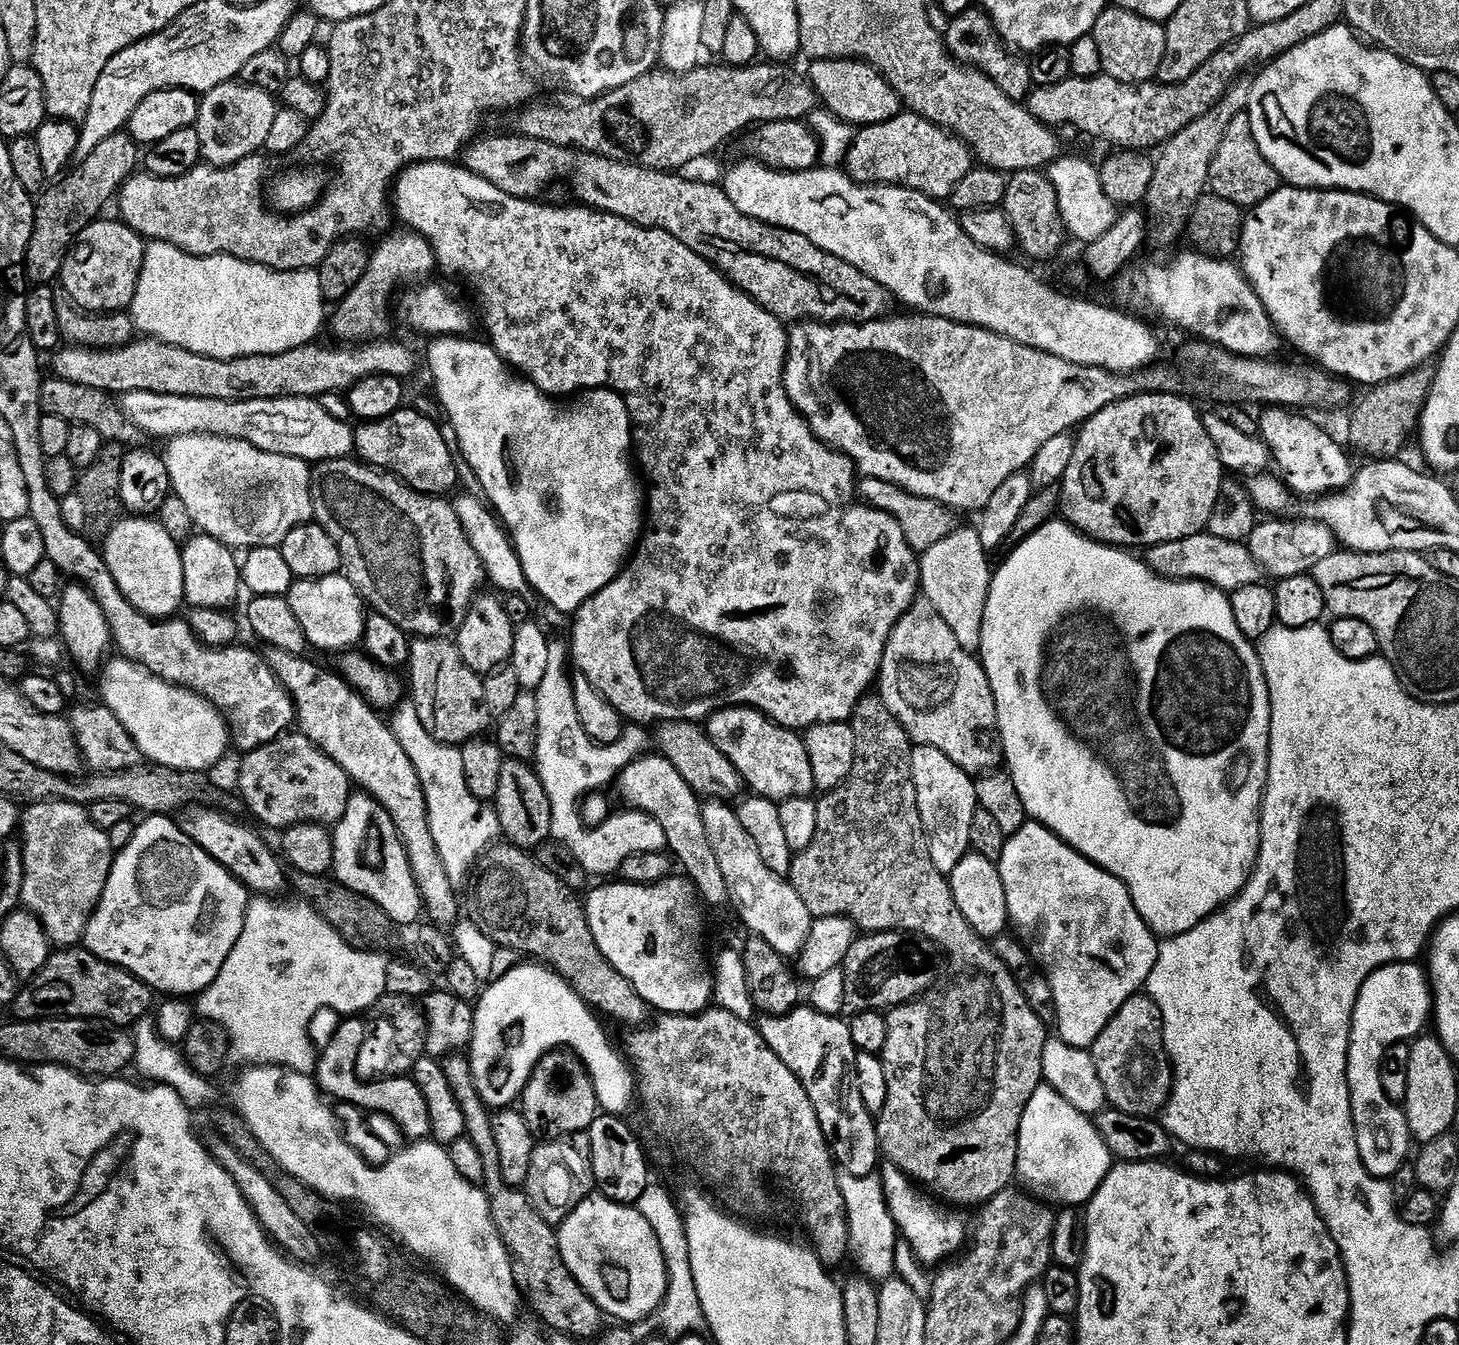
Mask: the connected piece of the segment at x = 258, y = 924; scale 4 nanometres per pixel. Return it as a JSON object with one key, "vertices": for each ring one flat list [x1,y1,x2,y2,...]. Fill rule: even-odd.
{"vertices":[[303,907,293,912,268,912,265,916,250,917,240,937,235,937,230,954,212,985,199,993,199,1015,225,1029,231,1051,236,1051,237,1058,245,1060,245,1065,279,1066,294,1072,315,1073,318,1052,308,1036,314,1014,323,1008,333,1008,341,1014,360,1014,364,1007,379,1005,386,995,389,957,380,953,383,951,368,950,356,960,357,949,350,946,334,926,324,921,319,912],[356,964,364,968,364,984,360,984]]}

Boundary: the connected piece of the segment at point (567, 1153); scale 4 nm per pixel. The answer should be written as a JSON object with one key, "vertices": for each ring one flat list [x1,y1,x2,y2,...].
{"vertices":[[568,1138,537,1143,530,1158,530,1174,522,1189,524,1195,528,1197,528,1203,545,1222,553,1226,563,1224,566,1217,594,1188,590,1153,583,1143,576,1145,572,1143,573,1141]]}

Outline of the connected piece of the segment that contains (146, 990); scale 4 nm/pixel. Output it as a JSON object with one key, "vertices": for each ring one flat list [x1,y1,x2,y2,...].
{"vertices":[[82,946,55,951,43,969,33,977,31,984,31,989,28,986,21,989,12,1005,17,1021,112,1018,113,1025,130,1026,128,1024,153,1009,156,998,155,991,148,984,144,984,124,969,97,958]]}

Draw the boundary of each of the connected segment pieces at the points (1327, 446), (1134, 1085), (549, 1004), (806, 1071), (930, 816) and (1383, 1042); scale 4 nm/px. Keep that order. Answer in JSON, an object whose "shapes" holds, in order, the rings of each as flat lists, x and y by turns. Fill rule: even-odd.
{"shapes":[[[1268,406,1263,409,1265,412,1258,416,1258,436,1268,447,1268,454,1273,465,1280,467,1279,475,1288,486,1288,491,1300,496,1312,496,1308,498,1321,498,1331,493,1337,493,1348,487,1354,479,1354,467,1348,461,1348,456,1315,424,1307,420,1307,415,1296,410]],[[1137,994,1130,997,1106,1022,1102,1034,1090,1049,1092,1061,1106,1092,1108,1104,1122,1114,1152,1118,1168,1103,1172,1094,1172,1067,1164,1051,1164,1030,1160,1011,1151,996]],[[520,964,489,988,487,985,475,1001,470,1043,472,1053,467,1053,466,1059,474,1086,489,1109,499,1110,515,1105,523,1097,524,1087,533,1070,548,1052,559,1049,558,1046,566,1046,569,1040,576,1040,571,1051,577,1053,580,1044,592,1044,592,1032,600,1036,602,1024,597,1013,589,1008,563,976,557,976,551,970,543,971],[510,1014,540,1014,544,1016,546,1032,540,1030,540,1036,532,1036,532,1042,522,1042,522,1020,516,1020]],[[798,1006,785,1016,764,1016,761,1021,758,1024,760,1037,802,1082,825,1136,835,1137,846,1124,844,1083,847,1080,849,1083,850,1065,857,1053,847,1023,835,1015,816,1012,811,1006]],[[920,746,912,754,912,781,924,836,928,839,930,862,940,872,950,874,970,852,970,826,978,807,973,777,950,762,942,750]],[[1416,962,1387,964,1380,968,1360,987,1356,1005,1352,1010,1352,1024,1348,1031,1348,1064,1357,1064,1364,1069,1375,1069,1386,1050,1395,1044,1402,1044,1419,1037,1425,1031,1424,1023,1429,1023,1432,1007,1430,981,1423,967]]]}

